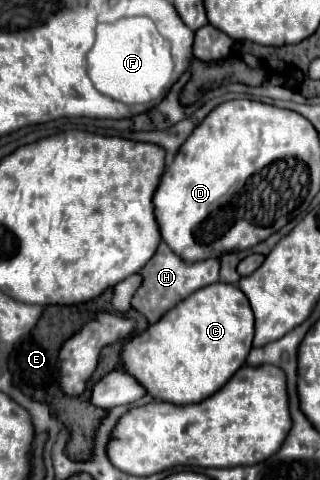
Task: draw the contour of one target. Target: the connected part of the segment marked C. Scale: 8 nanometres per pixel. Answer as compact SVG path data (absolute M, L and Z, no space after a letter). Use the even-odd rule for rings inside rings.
M215 282L179 302L157 324L125 342L123 370L133 374L151 396L173 404L197 404L213 396L245 364L251 350L255 316L237 284Z

